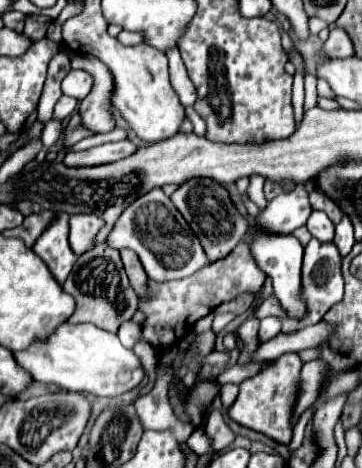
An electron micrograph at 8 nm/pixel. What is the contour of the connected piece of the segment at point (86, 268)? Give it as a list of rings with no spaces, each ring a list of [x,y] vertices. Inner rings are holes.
[[[106,242],[96,244],[92,250],[84,252],[76,260],[70,276],[64,282],[64,290],[76,300],[76,312],[70,316],[68,322],[90,322],[108,332],[116,332],[122,322],[130,320],[138,304],[138,296],[128,284],[120,252],[114,252],[114,248],[110,248]]]

